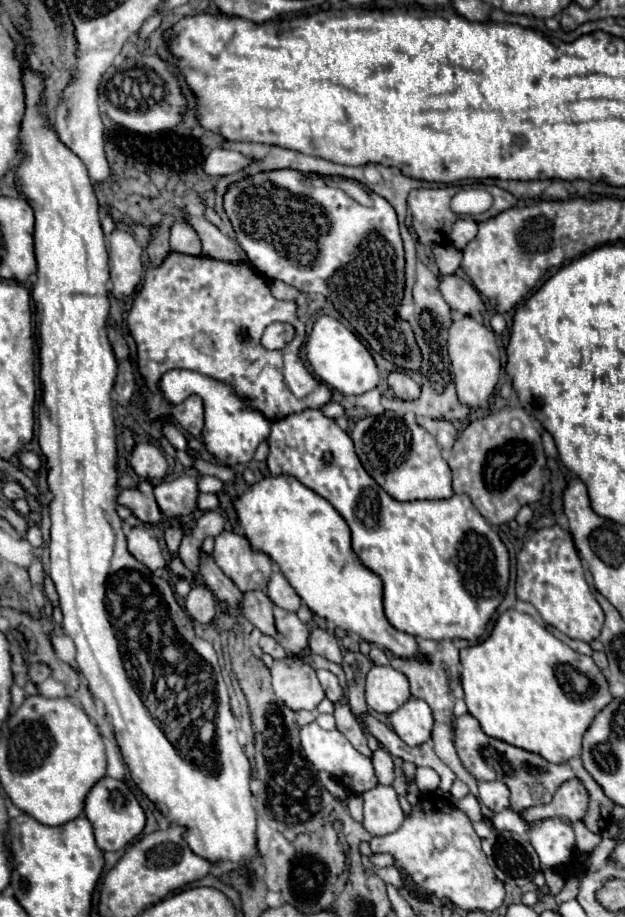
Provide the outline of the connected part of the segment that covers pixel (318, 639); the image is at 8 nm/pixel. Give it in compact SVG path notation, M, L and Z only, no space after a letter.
M322 628L312 630L312 634L310 634L310 650L314 654L324 656L330 662L336 662L336 664L342 662L342 652L340 652L340 644L338 644L336 636L322 630Z

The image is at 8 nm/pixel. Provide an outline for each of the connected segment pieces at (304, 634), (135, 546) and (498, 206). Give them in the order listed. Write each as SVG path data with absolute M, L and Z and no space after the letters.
M280 606L274 608L274 620L276 620L276 640L282 644L282 648L288 654L302 654L304 650L308 650L308 626L302 624L298 620L298 616L294 612L288 612Z
M134 526L128 532L128 550L130 550L130 554L138 562L146 564L152 572L166 568L166 562L164 562L158 538L156 538L156 534L154 534L152 528Z
M484 186L484 188L494 196L494 214L500 214L502 210L508 210L518 204L518 200L510 192L506 192L498 186Z

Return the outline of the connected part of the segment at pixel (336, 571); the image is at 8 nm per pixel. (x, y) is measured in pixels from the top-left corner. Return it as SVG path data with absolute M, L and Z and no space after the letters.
M268 476L236 498L234 508L252 548L268 554L280 566L290 586L296 588L314 614L358 634L366 642L378 644L394 656L408 660L422 656L416 638L398 632L384 616L382 580L354 554L348 524L326 498L306 488L294 476Z

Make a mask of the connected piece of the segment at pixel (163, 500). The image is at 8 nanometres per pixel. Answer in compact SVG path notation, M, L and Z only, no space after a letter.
M186 474L172 482L162 482L154 486L156 502L168 518L184 518L188 514L194 514L198 510L198 494L198 478Z

